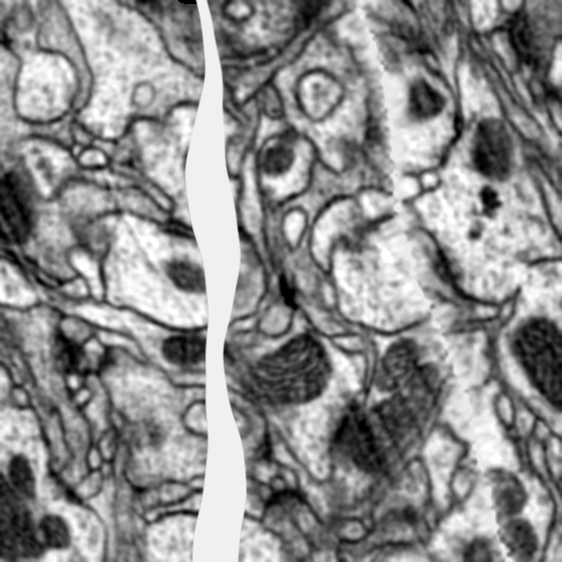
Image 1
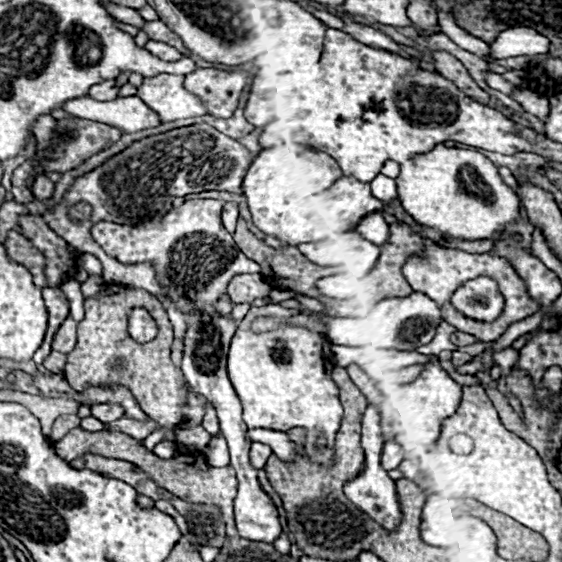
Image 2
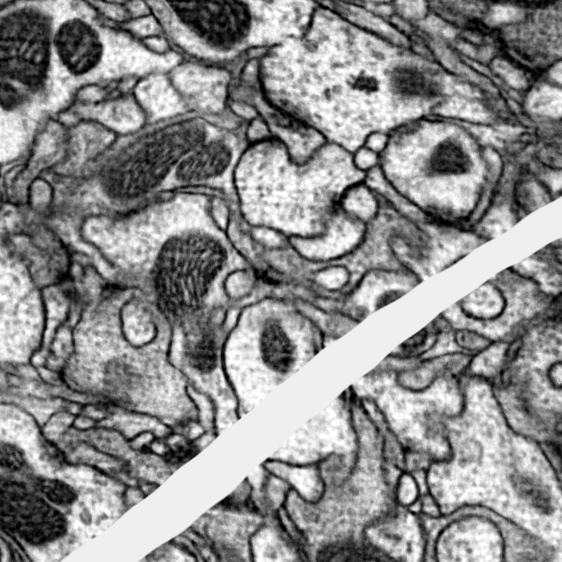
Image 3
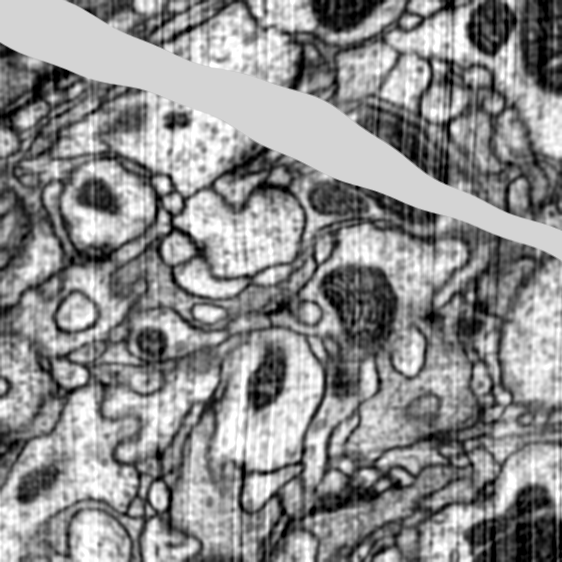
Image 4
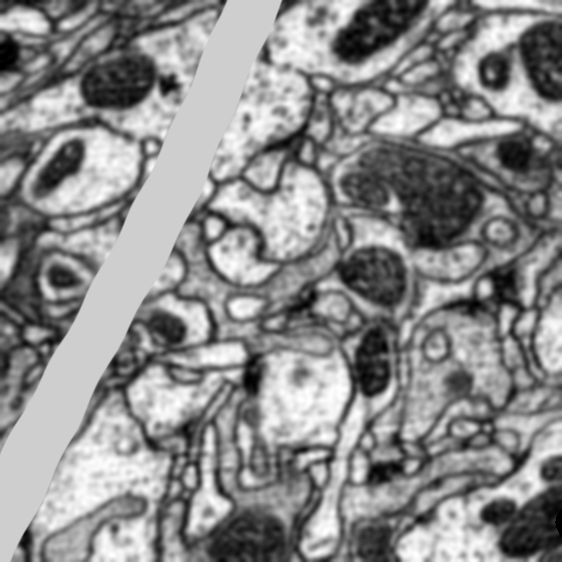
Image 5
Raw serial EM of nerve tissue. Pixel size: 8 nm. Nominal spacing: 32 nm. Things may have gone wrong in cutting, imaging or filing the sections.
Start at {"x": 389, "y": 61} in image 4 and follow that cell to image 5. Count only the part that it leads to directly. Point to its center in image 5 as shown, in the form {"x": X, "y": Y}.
{"x": 357, "y": 106}

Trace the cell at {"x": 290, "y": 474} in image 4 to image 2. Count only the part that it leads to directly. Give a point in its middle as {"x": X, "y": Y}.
{"x": 281, "y": 446}

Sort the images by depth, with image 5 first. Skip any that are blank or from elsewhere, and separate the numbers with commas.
5, 2, 1, 3, 4

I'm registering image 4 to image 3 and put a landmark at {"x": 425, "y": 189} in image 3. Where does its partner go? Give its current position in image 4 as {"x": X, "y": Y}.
{"x": 115, "y": 226}

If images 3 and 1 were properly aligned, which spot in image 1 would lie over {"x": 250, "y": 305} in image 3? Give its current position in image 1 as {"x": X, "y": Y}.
{"x": 256, "y": 306}

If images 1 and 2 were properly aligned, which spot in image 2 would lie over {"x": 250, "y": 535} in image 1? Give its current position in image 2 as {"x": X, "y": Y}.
{"x": 27, "y": 299}

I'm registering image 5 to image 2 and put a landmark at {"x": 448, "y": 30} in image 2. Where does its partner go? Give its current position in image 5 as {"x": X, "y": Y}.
{"x": 94, "y": 9}

